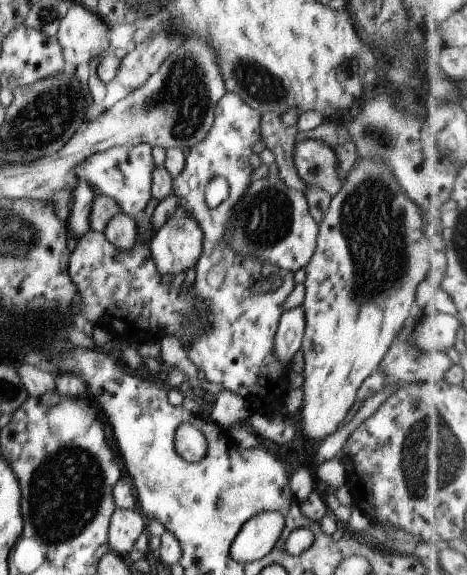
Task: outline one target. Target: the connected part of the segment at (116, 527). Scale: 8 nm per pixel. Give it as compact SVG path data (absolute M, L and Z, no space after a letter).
M117 507L111 515L108 530L110 550L126 556L133 549L135 540L146 531L144 517L139 509Z

